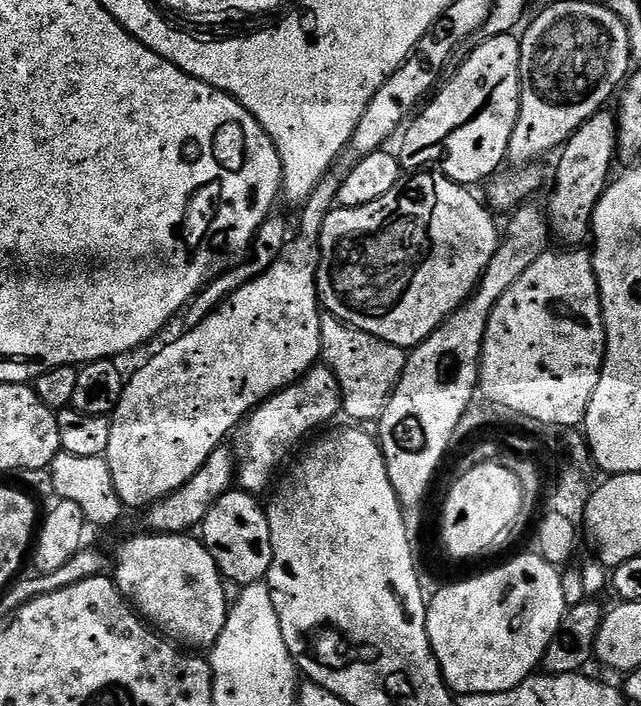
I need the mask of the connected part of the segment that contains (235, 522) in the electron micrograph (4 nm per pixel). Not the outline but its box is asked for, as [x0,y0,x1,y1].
[202,490,272,585]

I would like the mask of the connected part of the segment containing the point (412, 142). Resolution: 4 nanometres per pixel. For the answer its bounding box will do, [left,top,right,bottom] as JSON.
[398,34,520,186]

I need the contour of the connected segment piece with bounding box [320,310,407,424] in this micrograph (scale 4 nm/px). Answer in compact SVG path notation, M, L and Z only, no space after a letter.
M327 310L320 315L320 345L325 367L338 378L343 415L358 424L377 421L405 370L405 349L344 324Z

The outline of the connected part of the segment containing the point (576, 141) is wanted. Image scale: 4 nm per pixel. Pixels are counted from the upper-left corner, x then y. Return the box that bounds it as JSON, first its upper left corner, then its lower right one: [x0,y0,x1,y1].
[546,111,618,246]

